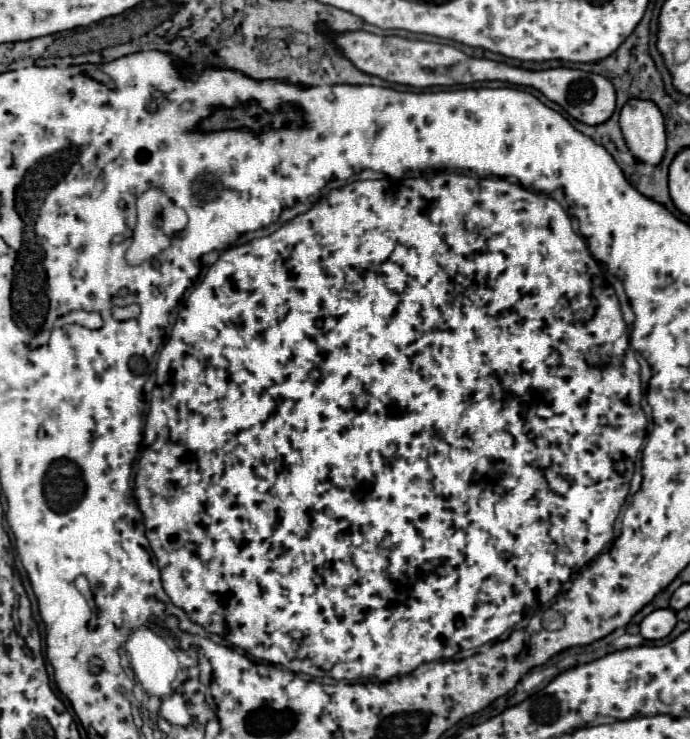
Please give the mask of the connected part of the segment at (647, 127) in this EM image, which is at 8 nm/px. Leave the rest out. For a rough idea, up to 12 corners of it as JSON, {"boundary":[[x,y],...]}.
{"boundary":[[629,100],[621,132],[629,152],[657,166],[665,126],[649,100]]}

